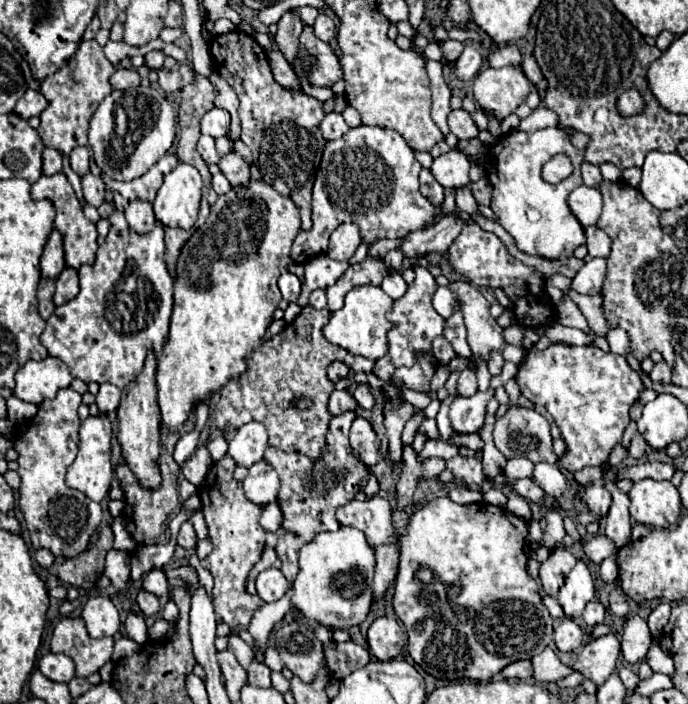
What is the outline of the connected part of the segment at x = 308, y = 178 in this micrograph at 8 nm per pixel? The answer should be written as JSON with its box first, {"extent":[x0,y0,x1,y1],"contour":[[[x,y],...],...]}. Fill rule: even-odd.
{"extent":[210,30,326,230],"contour":[[[234,30],[214,36],[210,40],[210,54],[214,60],[214,70],[234,88],[240,98],[240,140],[252,150],[254,162],[258,164],[264,182],[270,184],[278,194],[292,198],[300,210],[302,230],[312,228],[312,184],[320,166],[322,150],[326,146],[326,140],[320,134],[320,122],[326,116],[322,102],[306,96],[304,92],[294,92],[276,84],[266,52],[246,32]]]}

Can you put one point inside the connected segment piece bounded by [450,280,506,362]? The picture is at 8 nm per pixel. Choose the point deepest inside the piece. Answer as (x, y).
(484, 335)

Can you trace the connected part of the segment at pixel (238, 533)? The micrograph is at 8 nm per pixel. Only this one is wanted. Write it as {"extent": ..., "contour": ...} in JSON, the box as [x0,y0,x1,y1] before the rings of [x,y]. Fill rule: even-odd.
{"extent":[198,454,266,632],"contour":[[[226,454],[220,462],[216,462],[210,468],[198,492],[202,500],[202,512],[208,524],[208,534],[212,536],[214,542],[212,554],[200,560],[200,564],[214,576],[212,604],[214,604],[216,620],[226,622],[232,632],[246,630],[252,620],[252,614],[264,604],[264,600],[258,594],[250,594],[246,590],[246,578],[254,568],[254,564],[260,560],[264,552],[264,538],[266,538],[266,532],[258,524],[262,508],[246,500],[242,484],[238,484],[232,476],[234,468],[236,462]]]}

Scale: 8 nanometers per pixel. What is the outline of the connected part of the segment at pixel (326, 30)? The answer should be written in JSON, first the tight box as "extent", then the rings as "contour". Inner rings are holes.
{"extent":[314,14,336,42],"contour":[[[320,14],[320,16],[316,18],[314,32],[316,32],[316,36],[318,36],[320,40],[330,42],[330,40],[336,38],[336,24],[334,24],[334,20],[332,20],[328,14]]]}

